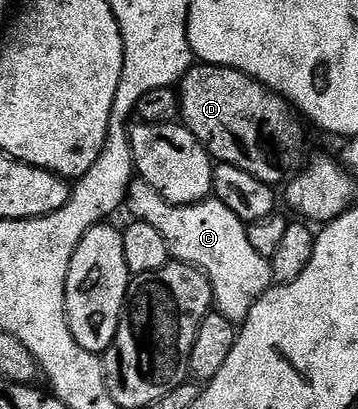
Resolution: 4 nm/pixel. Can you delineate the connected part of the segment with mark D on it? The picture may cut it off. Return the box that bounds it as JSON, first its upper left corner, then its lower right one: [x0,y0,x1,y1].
[176,64,307,184]

